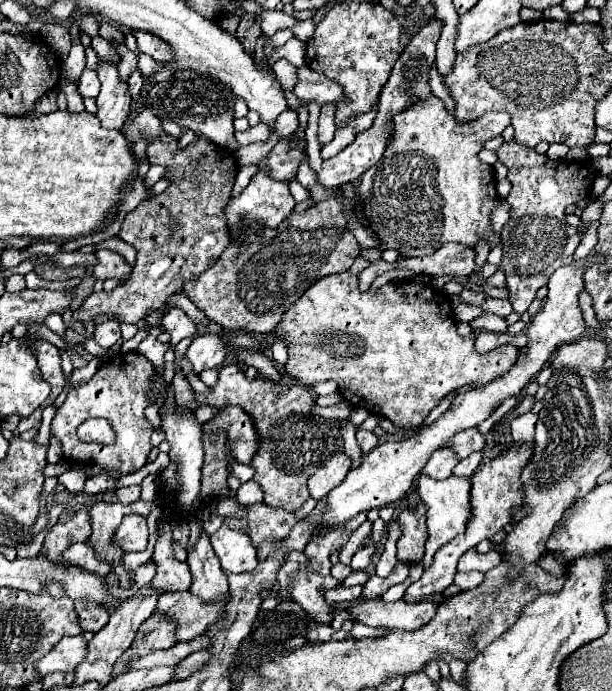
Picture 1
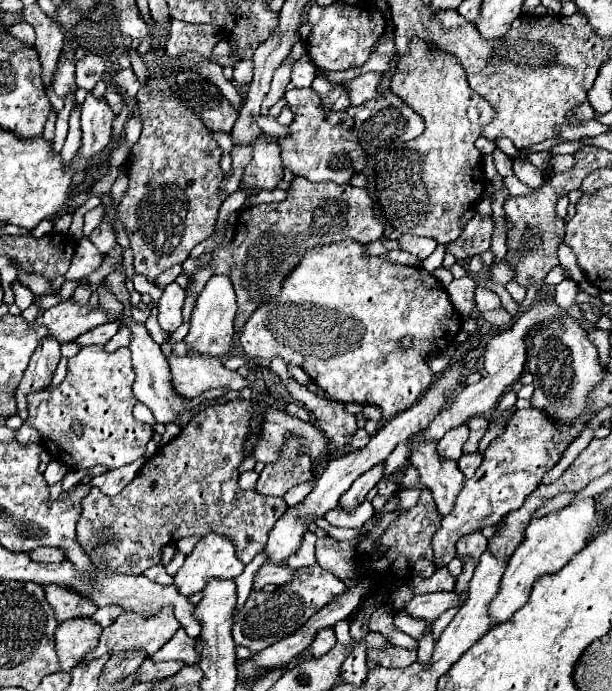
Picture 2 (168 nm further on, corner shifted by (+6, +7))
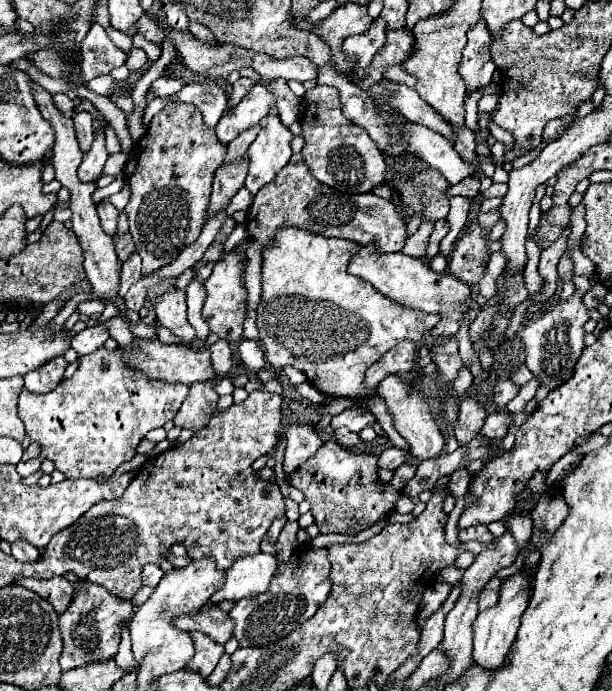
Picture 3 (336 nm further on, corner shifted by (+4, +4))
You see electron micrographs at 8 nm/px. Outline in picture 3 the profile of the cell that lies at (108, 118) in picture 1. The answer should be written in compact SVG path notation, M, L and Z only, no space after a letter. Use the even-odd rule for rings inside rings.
M95 135L95 141L91 145L91 149L85 153L81 165L79 165L79 179L83 183L91 183L95 179L101 177L103 173L103 165L107 161L107 151L105 151L105 135Z

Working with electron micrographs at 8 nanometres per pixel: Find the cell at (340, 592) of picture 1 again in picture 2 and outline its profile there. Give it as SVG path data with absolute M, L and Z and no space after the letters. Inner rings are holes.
M319 564L299 568L295 574L295 580L291 584L277 588L271 594L263 594L263 592L255 592L255 590L249 594L243 610L233 620L233 640L239 646L247 646L253 652L259 652L259 650L279 642L281 638L289 636L291 632L295 632L295 628L303 626L311 614L315 614L319 608L323 608L323 604L327 604L333 596L337 596L345 590L347 590L347 586L333 574L325 572Z

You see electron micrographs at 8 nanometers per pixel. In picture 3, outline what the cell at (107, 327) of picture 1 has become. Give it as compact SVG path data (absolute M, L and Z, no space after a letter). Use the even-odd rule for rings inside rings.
M97 325L97 327L87 327L81 333L77 333L71 339L71 349L77 351L77 355L87 355L97 351L99 347L103 347L103 343L109 339L109 329L105 325Z

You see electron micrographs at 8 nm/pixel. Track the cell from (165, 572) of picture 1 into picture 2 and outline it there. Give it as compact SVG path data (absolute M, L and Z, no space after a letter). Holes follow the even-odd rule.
M157 564L157 566L151 566L151 568L147 568L145 572L143 572L149 580L155 580L157 584L173 584L173 576L165 570L165 566L163 564Z

